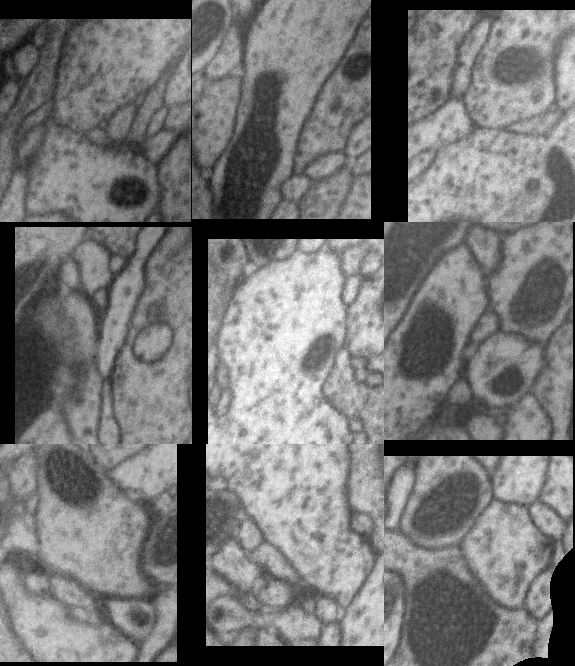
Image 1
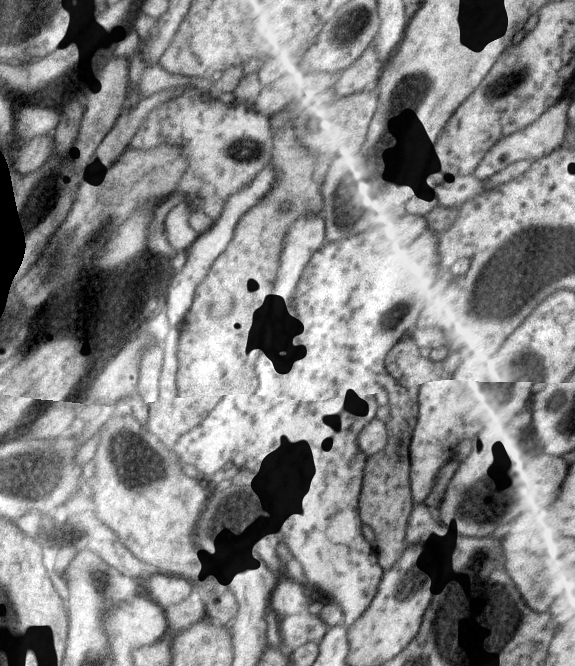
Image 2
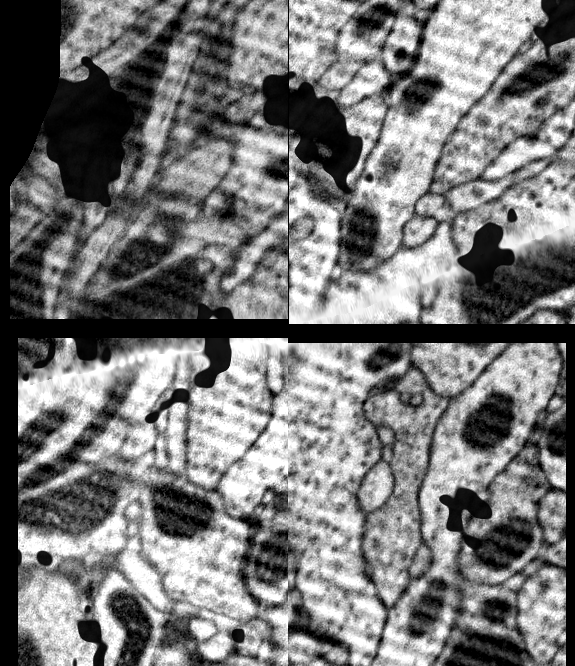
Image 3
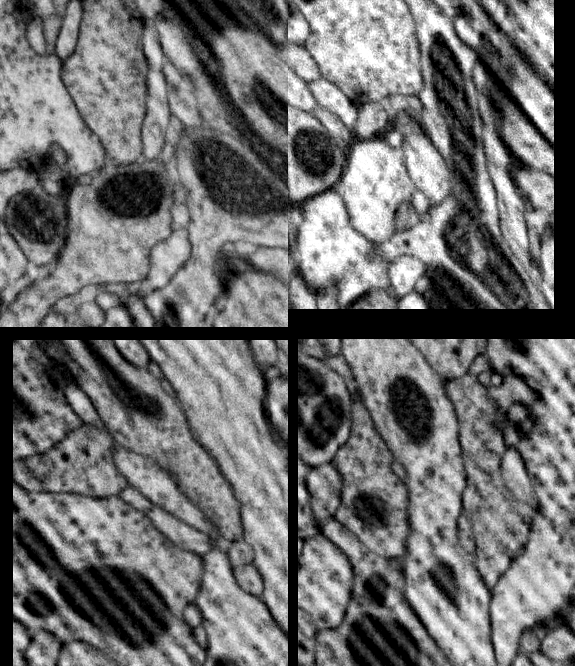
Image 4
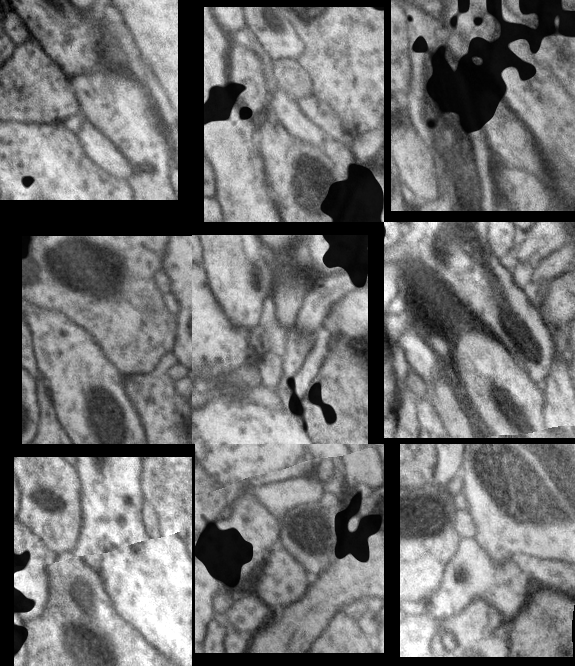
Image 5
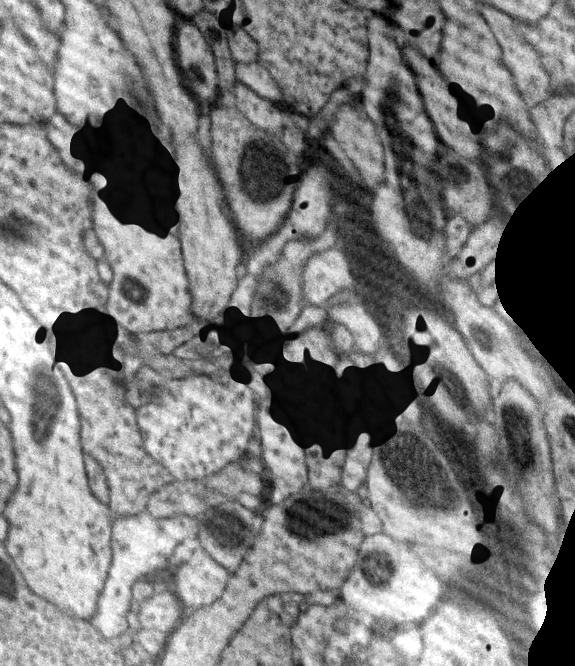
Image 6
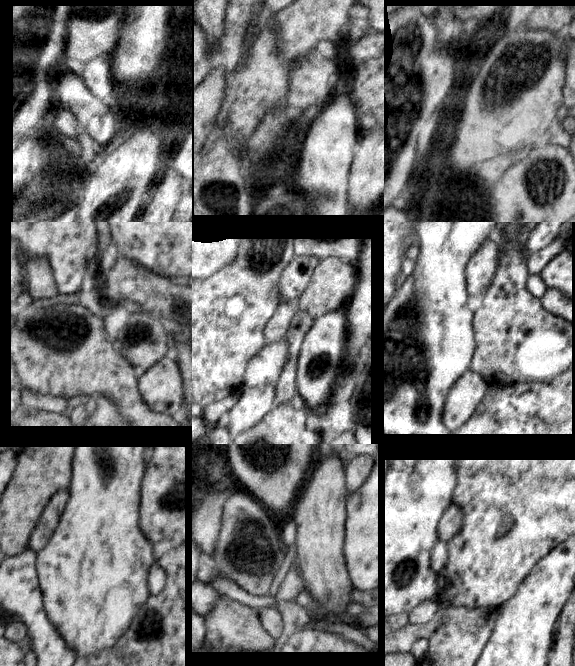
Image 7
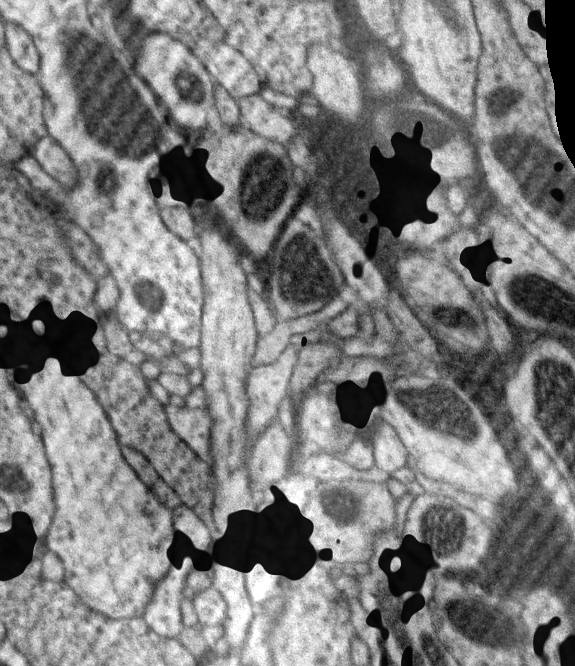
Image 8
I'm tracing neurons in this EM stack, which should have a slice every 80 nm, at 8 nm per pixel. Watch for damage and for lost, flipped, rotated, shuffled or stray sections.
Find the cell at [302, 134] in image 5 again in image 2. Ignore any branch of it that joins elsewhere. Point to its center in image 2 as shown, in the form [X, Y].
[365, 70]

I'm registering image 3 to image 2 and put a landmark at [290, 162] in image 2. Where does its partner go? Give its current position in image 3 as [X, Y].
[309, 184]

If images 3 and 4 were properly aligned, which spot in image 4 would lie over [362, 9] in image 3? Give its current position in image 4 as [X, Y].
[295, 3]

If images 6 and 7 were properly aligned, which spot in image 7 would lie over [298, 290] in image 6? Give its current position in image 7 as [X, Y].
[230, 549]

